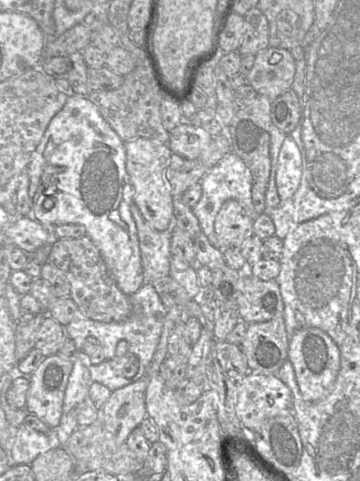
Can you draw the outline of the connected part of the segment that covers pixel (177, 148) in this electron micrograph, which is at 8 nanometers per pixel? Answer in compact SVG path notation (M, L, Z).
M183 121L169 132L168 147L175 153L189 160L201 160L210 148L214 136L202 128Z

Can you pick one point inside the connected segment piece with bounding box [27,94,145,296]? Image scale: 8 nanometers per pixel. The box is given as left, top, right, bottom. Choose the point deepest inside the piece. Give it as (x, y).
(77, 174)

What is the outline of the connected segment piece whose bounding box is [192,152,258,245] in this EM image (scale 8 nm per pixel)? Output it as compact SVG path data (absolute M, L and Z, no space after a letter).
M233 152L227 153L216 165L210 168L199 184L202 187L202 196L198 203L192 207L192 211L199 221L202 232L213 245L216 243L215 217L226 200L237 200L253 220L258 215L251 198L252 174L245 163Z

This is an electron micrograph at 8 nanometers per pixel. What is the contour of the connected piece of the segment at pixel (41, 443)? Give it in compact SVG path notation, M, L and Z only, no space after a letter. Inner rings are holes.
M22 424L14 429L9 458L12 464L30 465L40 454L60 446L53 429L49 433L43 434Z

